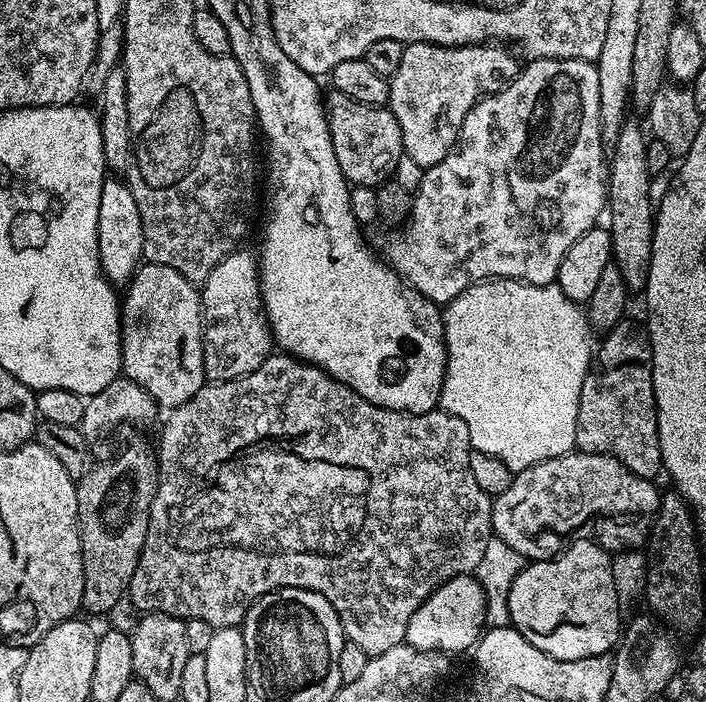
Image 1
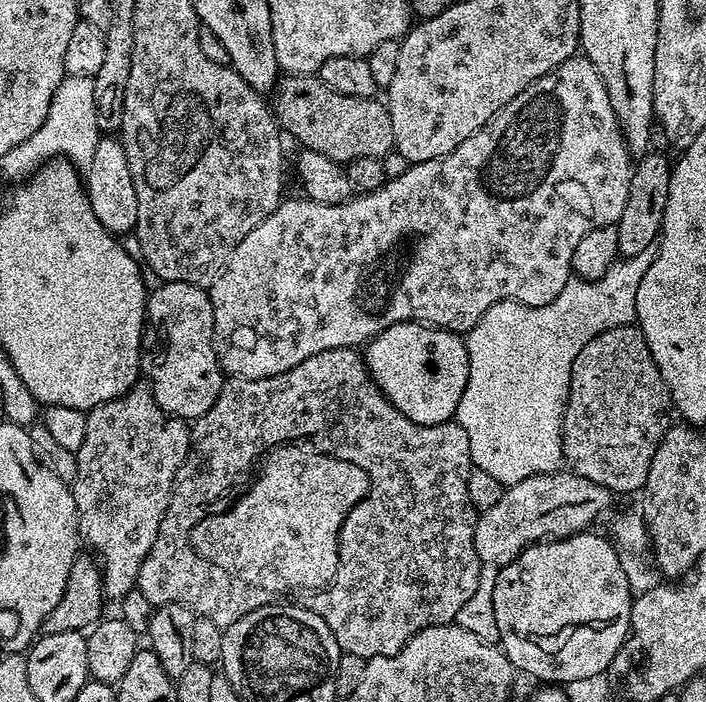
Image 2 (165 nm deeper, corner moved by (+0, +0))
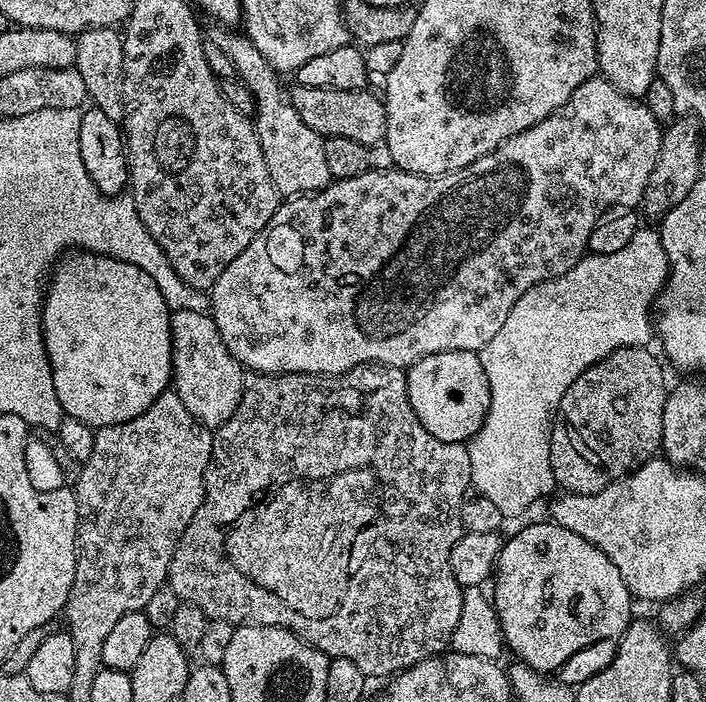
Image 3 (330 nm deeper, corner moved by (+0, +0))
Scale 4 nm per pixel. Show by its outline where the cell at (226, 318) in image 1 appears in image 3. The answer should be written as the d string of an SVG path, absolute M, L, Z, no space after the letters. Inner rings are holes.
M593 78L582 82L582 86L578 86L578 90L574 90L574 94L570 94L570 98L566 103L546 118L542 118L542 122L538 122L534 126L530 126L526 130L522 130L518 134L506 138L490 154L486 154L482 158L470 162L470 166L466 166L465 168L459 168L441 176L419 176L418 174L410 174L409 172L399 170L390 172L373 172L369 170L354 178L333 180L328 187L320 192L285 199L283 202L277 203L276 213L272 215L270 222L266 222L263 230L256 235L254 242L250 242L250 246L246 246L246 250L242 250L242 254L238 254L238 258L234 258L234 262L230 262L230 266L226 266L226 270L222 270L218 282L210 289L210 315L212 321L218 326L218 334L222 334L222 342L226 342L226 350L230 350L230 354L234 354L234 358L245 369L251 370L256 374L313 372L315 376L337 376L343 372L349 372L352 368L359 368L362 364L389 364L395 368L407 370L412 367L414 362L418 362L430 354L457 352L458 350L479 353L480 349L488 345L490 338L494 338L494 334L498 334L498 329L502 327L502 322L506 322L506 314L510 314L510 310L514 310L514 302L518 302L518 298L522 298L522 294L526 294L526 290L530 290L542 282L553 280L562 274L566 274L576 263L584 259L588 247L588 239L590 238L590 230L594 230L594 226L600 223L605 213L616 209L632 210L639 205L640 199L644 196L646 182L650 180L650 170L654 168L658 146L660 145L661 131L662 124L655 120L653 114L650 114L650 110L645 106L643 99L622 94L609 80Z

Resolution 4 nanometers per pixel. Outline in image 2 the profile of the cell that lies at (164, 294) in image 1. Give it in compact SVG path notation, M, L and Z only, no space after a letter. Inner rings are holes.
M163 281L156 288L147 293L146 312L149 317L156 319L160 327L160 340L164 343L164 353L160 356L160 365L152 372L150 387L158 406L162 406L164 412L185 422L194 422L218 398L220 388L226 379L219 362L216 361L216 351L212 349L212 303L208 300L207 291L201 285L187 284L186 282Z

